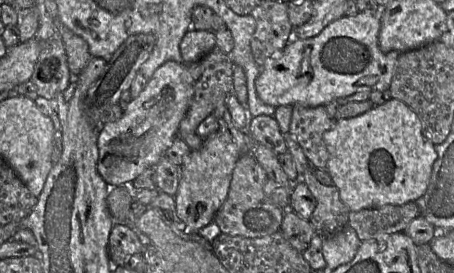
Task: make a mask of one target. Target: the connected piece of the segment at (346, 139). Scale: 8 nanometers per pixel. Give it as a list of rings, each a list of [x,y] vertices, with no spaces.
[[[393,98],[354,118],[335,120],[323,140],[329,152],[327,170],[350,211],[416,201],[427,191],[438,157],[417,114]]]

